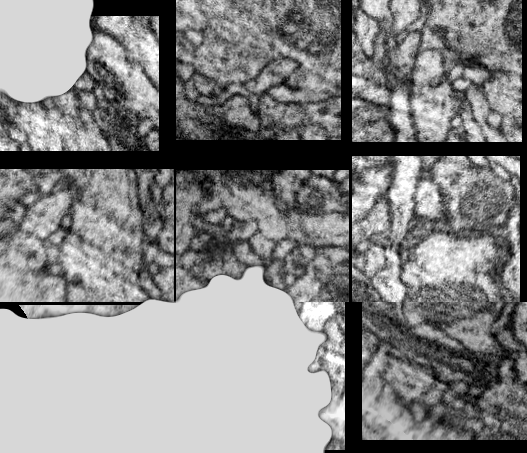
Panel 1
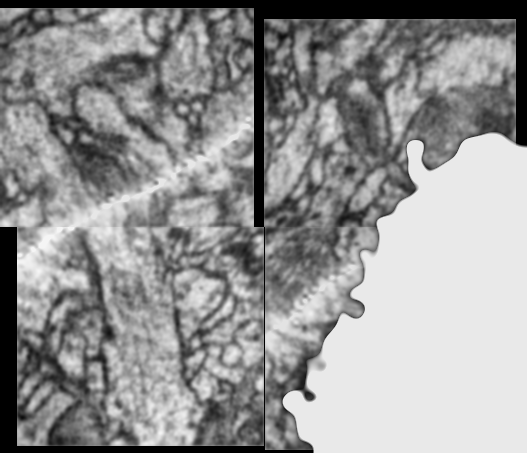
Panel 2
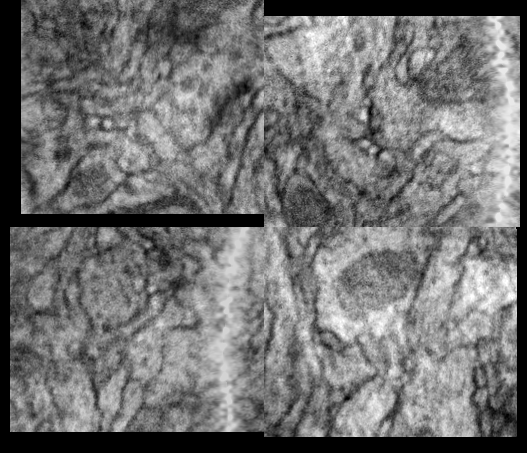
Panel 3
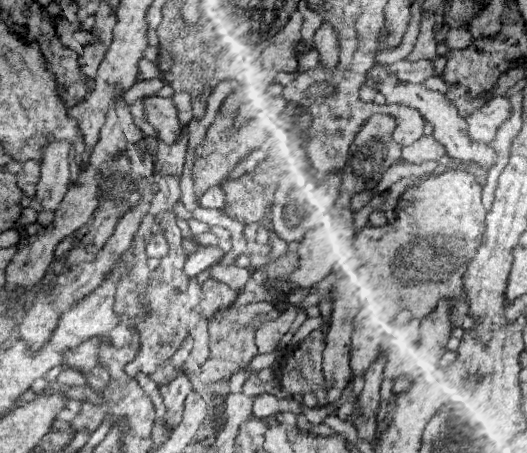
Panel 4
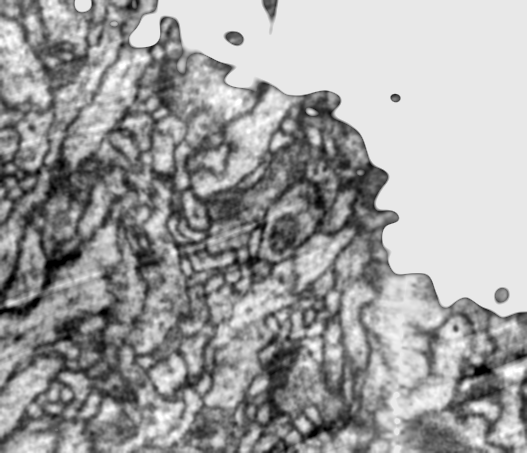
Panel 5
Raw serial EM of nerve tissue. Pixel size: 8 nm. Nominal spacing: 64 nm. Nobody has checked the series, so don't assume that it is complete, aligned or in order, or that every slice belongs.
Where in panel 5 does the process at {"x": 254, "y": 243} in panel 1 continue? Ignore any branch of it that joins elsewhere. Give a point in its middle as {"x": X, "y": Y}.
{"x": 195, "y": 211}

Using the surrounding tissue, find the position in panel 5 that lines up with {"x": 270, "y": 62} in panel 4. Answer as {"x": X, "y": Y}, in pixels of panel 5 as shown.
{"x": 279, "y": 98}

